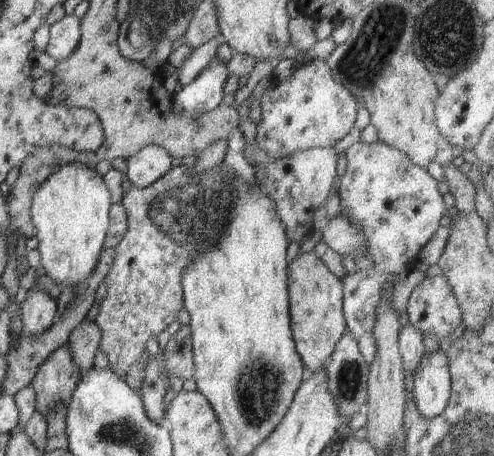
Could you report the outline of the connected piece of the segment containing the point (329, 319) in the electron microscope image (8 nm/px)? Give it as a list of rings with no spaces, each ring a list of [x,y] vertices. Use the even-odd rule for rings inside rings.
[[[312,251],[299,252],[288,263],[289,313],[295,349],[310,370],[324,368],[324,361],[334,352],[336,343],[346,333],[343,313],[343,282]]]

